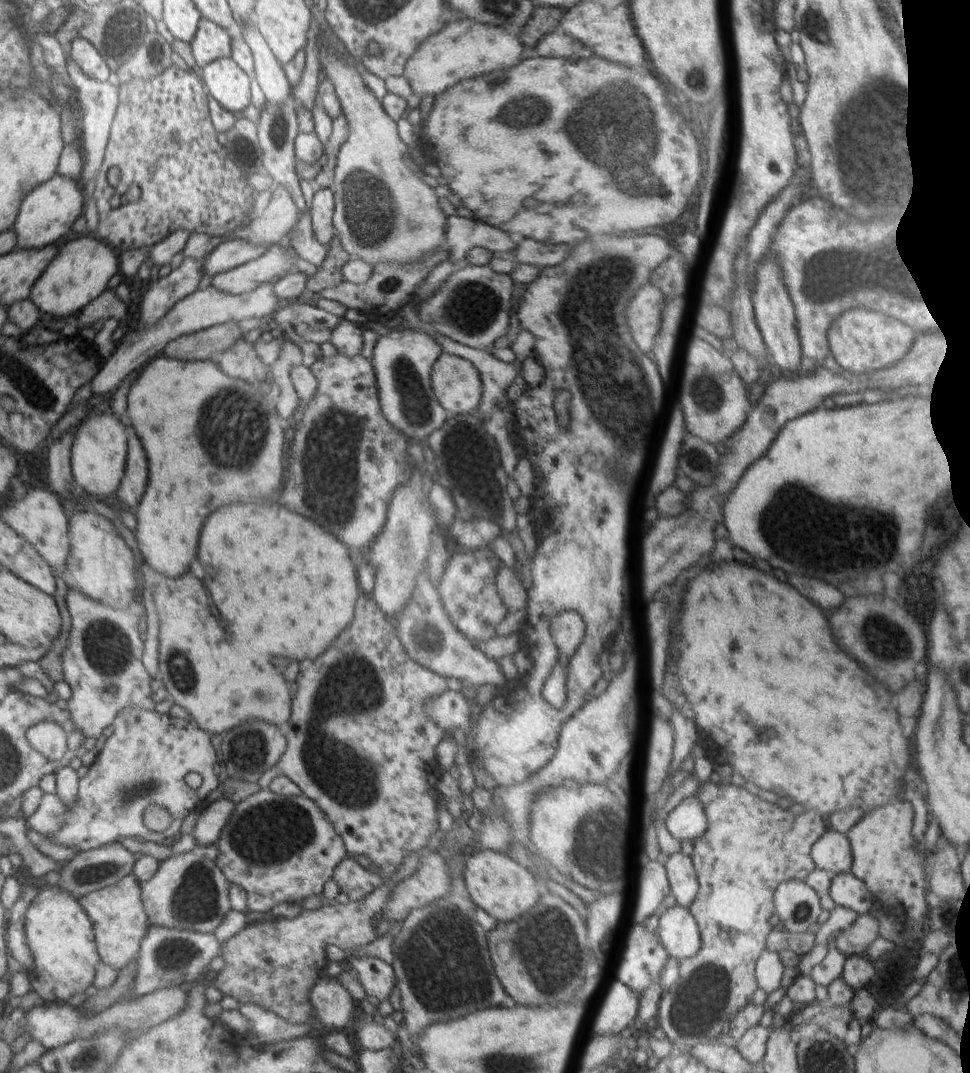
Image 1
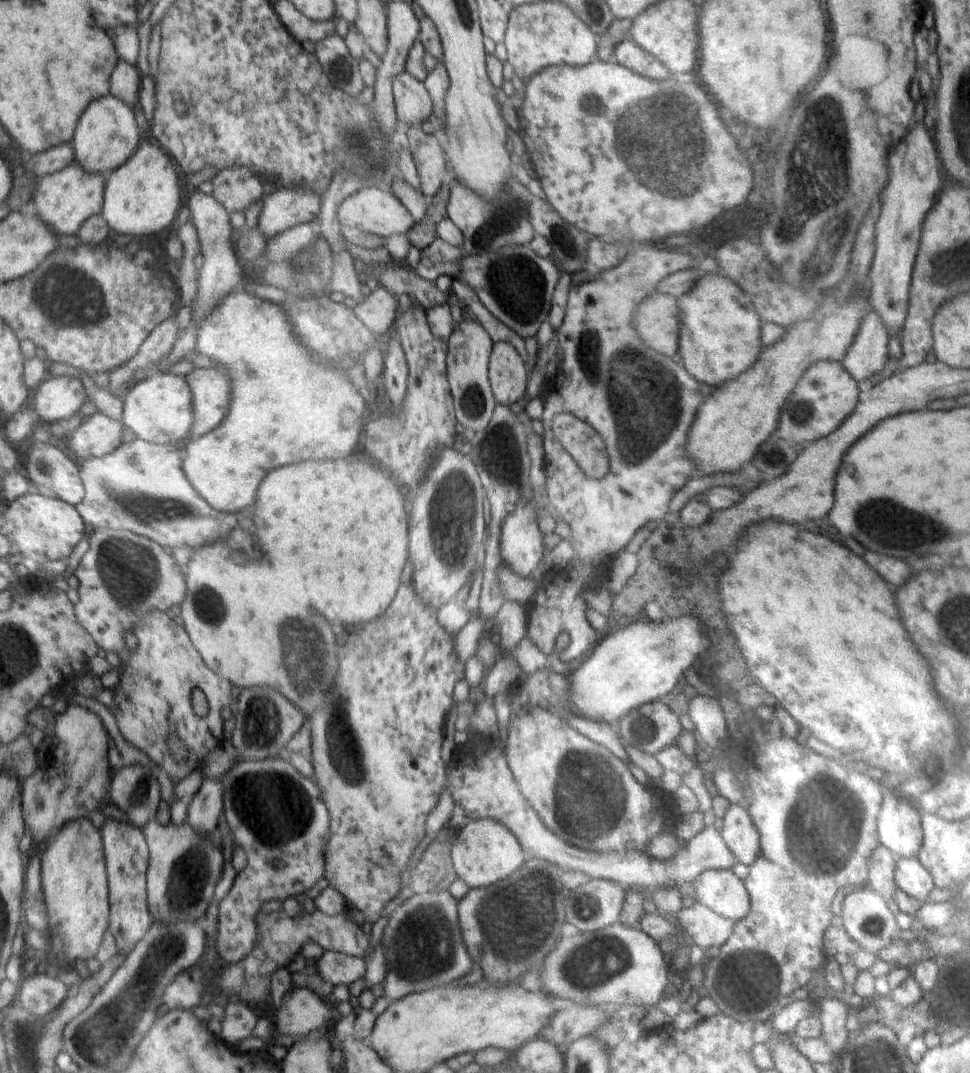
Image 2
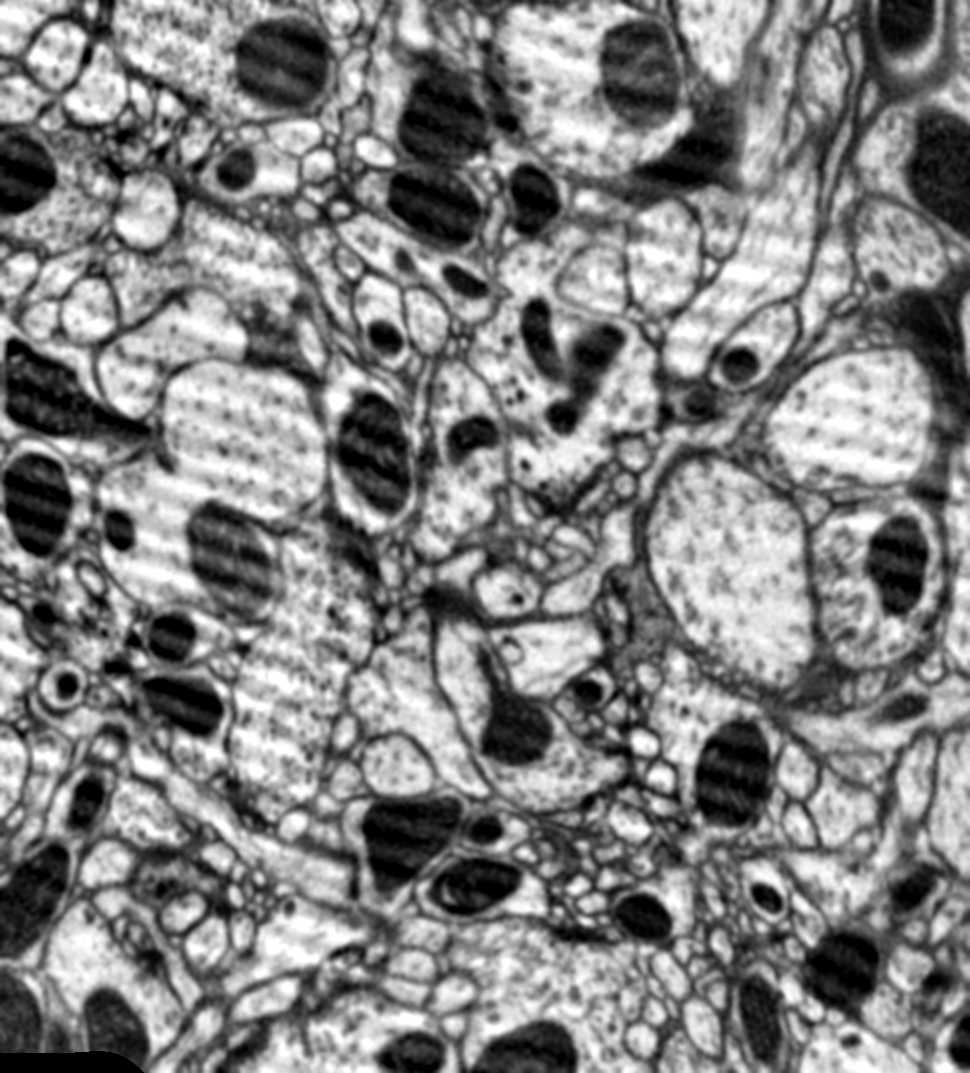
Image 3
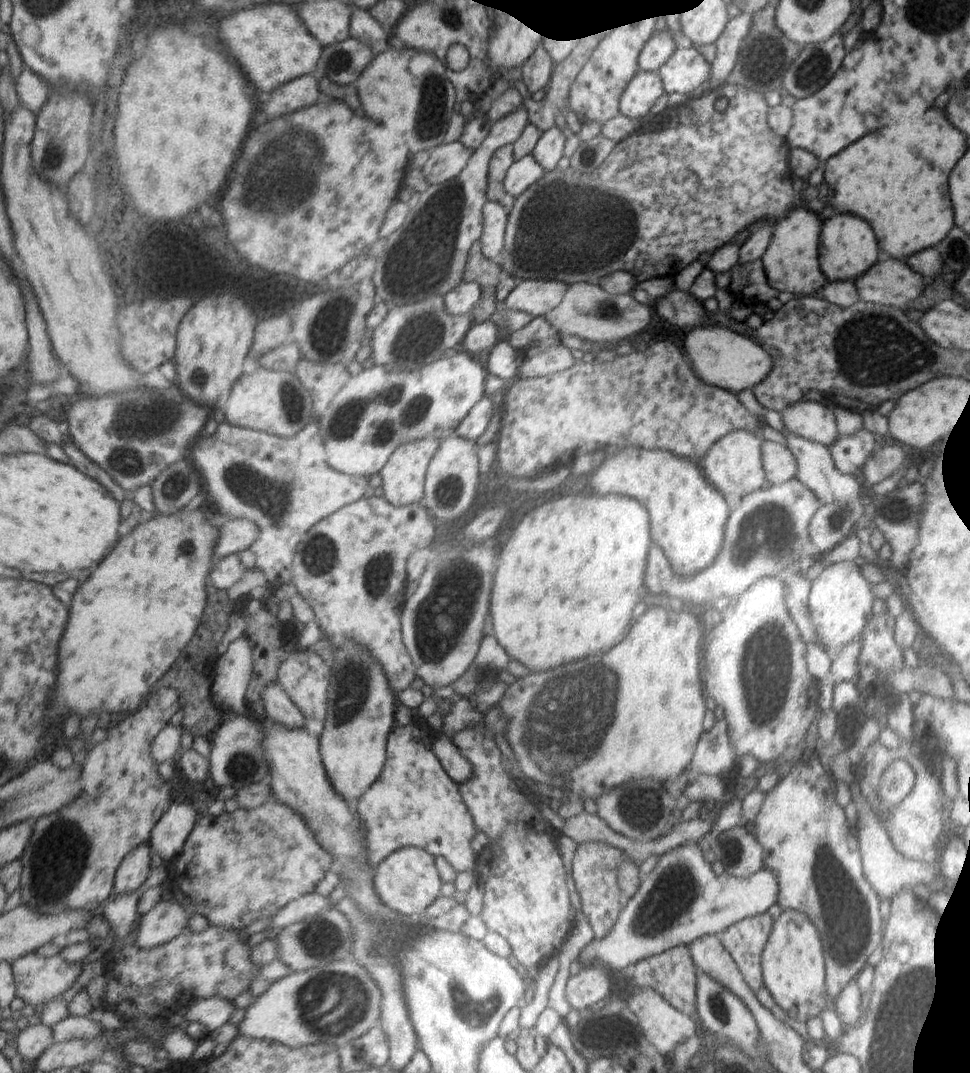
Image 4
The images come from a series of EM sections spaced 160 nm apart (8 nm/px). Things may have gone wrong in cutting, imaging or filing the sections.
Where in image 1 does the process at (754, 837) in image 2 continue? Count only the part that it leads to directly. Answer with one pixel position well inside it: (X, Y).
(684, 885)

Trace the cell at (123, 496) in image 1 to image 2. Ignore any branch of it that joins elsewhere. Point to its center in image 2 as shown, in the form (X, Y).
(212, 390)

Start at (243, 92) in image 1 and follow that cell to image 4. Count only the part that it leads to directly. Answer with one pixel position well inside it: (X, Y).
(637, 98)

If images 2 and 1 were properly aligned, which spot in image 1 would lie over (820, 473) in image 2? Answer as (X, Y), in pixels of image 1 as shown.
(729, 474)

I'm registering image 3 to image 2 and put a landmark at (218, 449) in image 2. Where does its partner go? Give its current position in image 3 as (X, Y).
(125, 348)

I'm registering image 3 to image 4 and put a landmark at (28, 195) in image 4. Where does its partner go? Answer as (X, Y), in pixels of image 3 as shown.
(834, 88)

